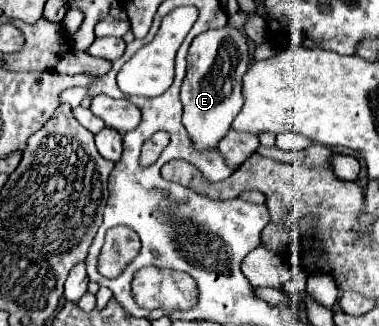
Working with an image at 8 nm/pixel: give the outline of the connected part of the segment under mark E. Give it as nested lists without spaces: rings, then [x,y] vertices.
[[[224,25],[200,33],[188,49],[188,71],[182,83],[180,101],[184,107],[182,125],[190,133],[196,149],[216,147],[218,141],[228,133],[234,117],[240,113],[244,103],[242,77],[250,65],[248,39],[234,27]]]

